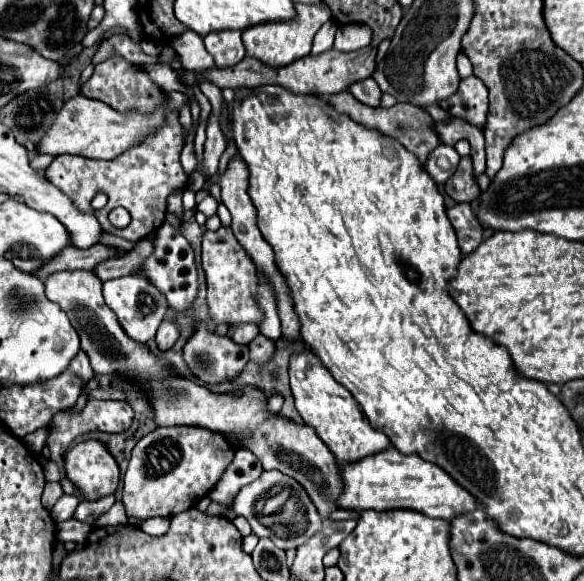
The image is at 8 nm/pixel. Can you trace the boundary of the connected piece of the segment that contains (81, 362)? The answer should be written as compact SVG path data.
M80 352L80 354L72 360L70 370L72 370L78 378L82 378L84 382L90 382L90 380L94 378L94 370L92 370L92 366L90 366L90 362L88 362L88 356L86 356L84 352Z

